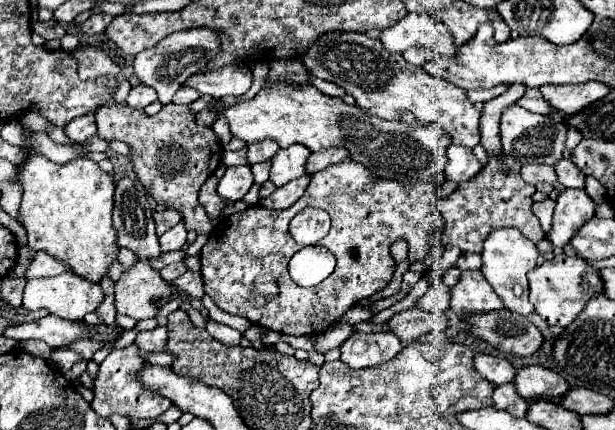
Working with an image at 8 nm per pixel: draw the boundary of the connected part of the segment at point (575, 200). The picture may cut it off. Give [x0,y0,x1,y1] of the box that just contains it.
[549,188,595,248]

